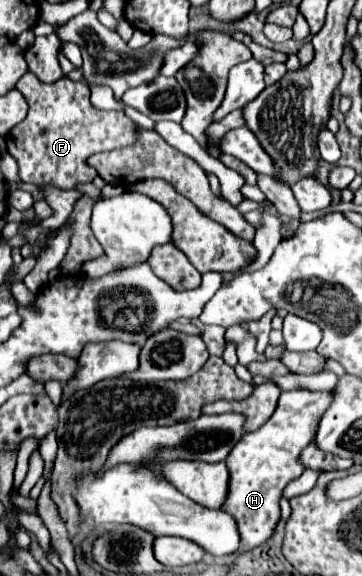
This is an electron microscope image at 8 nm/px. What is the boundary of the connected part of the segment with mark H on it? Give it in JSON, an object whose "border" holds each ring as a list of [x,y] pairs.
{"border":[[[295,389],[281,393],[279,405],[271,419],[257,431],[245,433],[227,457],[225,463],[229,469],[229,493],[221,509],[233,515],[233,519],[237,519],[243,549],[257,547],[273,535],[275,525],[281,517],[281,493],[287,483],[291,483],[305,471],[303,463],[299,463],[299,455],[303,453],[303,447],[307,447],[313,439],[315,427],[319,425],[319,419],[329,407],[329,403],[331,391],[319,393],[309,389]]]}

